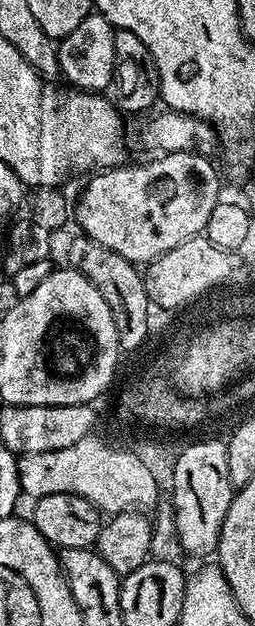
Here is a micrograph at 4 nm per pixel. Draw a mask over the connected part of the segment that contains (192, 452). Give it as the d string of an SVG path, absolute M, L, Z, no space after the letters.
M201 439L180 449L174 465L171 500L176 535L186 556L212 556L216 552L219 533L234 494L235 488L227 473L227 449L222 440Z

